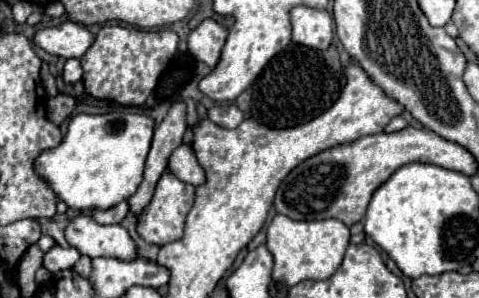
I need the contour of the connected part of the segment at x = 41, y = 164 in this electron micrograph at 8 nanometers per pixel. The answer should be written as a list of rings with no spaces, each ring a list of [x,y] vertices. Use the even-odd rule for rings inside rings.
[[[143,113],[75,115],[61,145],[43,151],[35,169],[69,207],[79,211],[109,209],[129,199],[143,181],[143,163],[151,149],[153,131],[155,119]]]

